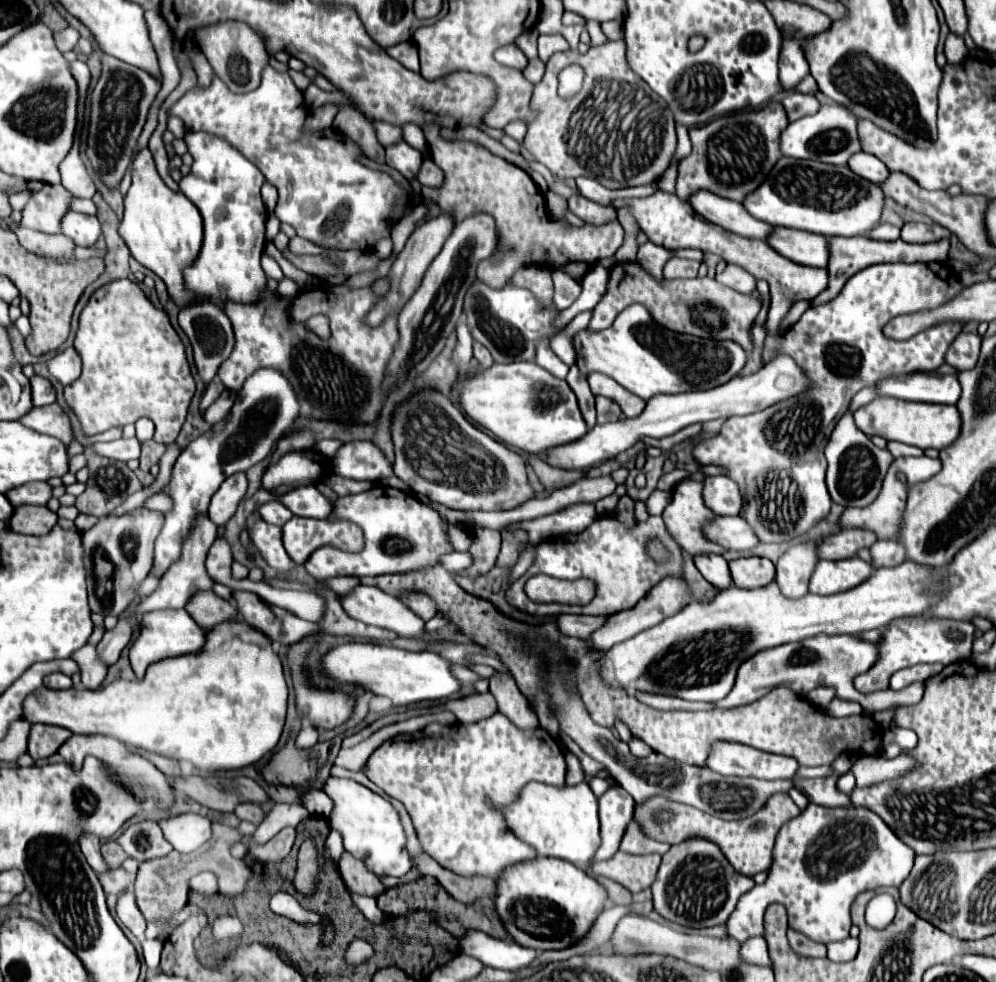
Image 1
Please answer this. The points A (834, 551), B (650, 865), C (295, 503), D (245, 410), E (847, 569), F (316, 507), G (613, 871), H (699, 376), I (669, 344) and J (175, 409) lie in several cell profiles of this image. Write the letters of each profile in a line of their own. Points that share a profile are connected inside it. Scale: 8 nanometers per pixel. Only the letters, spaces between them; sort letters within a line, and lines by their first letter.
A
B G
C F
D
E
H I
J

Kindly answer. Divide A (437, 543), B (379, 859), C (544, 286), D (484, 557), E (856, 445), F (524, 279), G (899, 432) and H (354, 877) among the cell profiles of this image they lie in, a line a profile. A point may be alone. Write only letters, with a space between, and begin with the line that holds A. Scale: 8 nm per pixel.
A
B
C F
D
E
G
H

